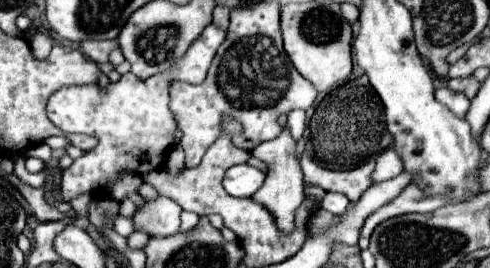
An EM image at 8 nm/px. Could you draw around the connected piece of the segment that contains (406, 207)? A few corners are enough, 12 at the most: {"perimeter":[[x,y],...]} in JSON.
{"perimeter":[[416,186],[366,218],[360,248],[368,248],[374,228],[394,216],[434,212],[442,198],[424,198]]}

